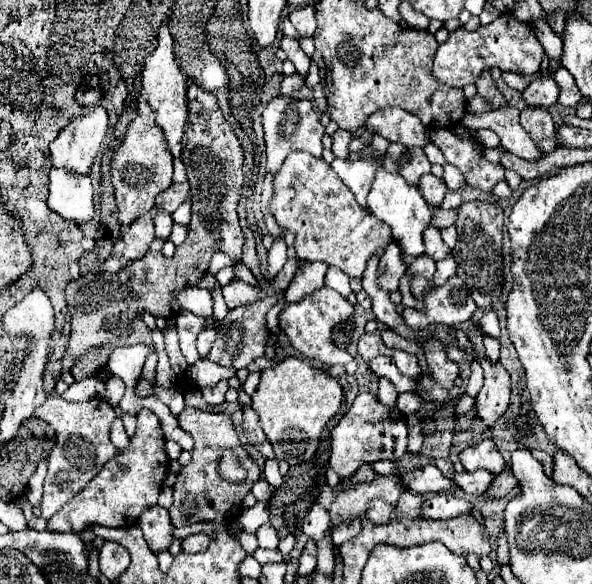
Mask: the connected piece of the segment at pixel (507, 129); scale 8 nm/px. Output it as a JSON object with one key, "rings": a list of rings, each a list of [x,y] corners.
{"rings":[[[505,106],[501,110],[493,110],[493,112],[481,112],[481,114],[471,114],[465,112],[461,124],[469,130],[481,130],[481,128],[489,128],[493,130],[499,140],[501,146],[507,148],[509,152],[527,158],[527,160],[535,160],[541,156],[541,152],[533,146],[533,142],[529,140],[527,132],[523,130],[523,126],[519,124],[519,110],[513,106]]]}

